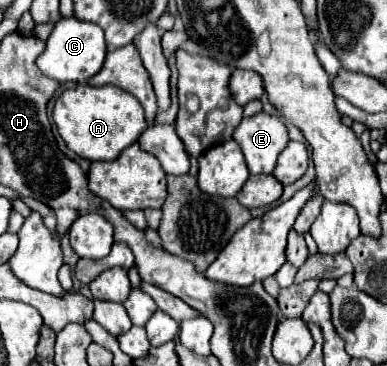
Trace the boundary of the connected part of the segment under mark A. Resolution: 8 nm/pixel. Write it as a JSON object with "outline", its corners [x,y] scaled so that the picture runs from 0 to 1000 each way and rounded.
{"outline":[[[204,230],[168,246],[142,279],[137,328],[173,404],[225,437],[297,437],[328,399],[354,388],[364,355],[380,344],[354,268],[292,230]]]}

